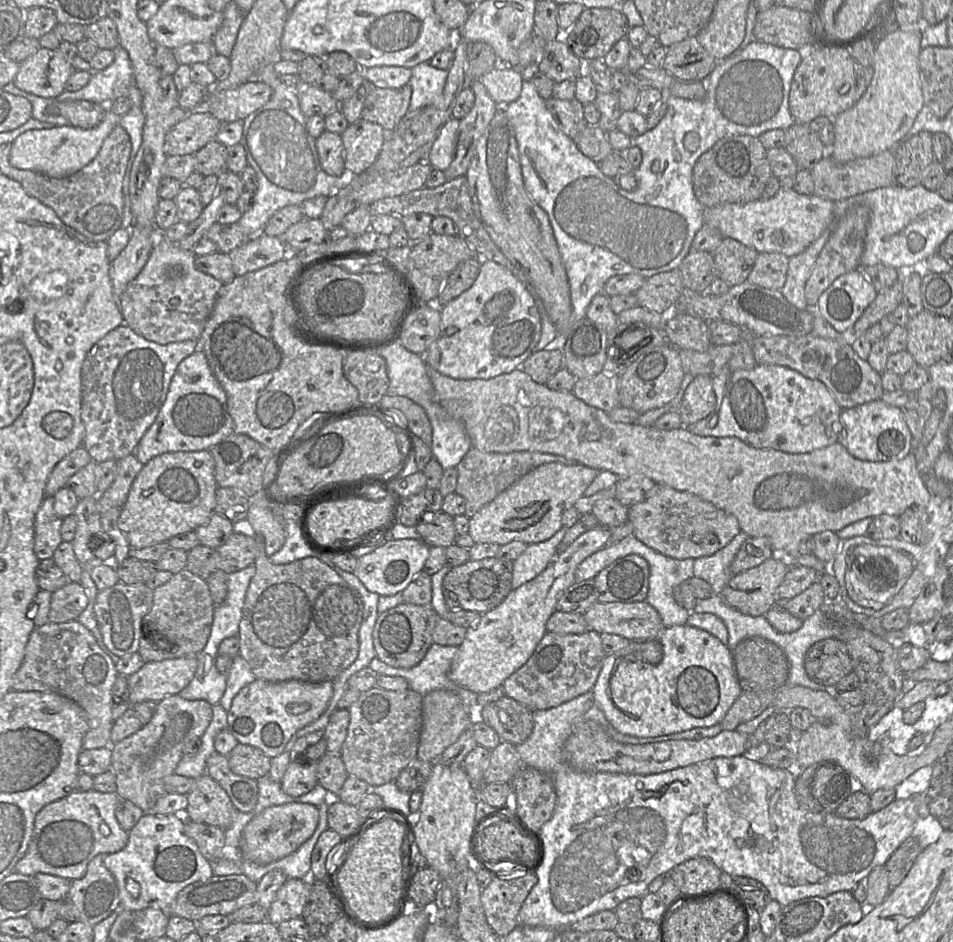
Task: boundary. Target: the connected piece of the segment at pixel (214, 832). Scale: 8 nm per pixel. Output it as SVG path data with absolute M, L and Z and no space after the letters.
M188 819L185 821L184 830L208 861L213 863L223 858L222 850L225 845L225 830Z

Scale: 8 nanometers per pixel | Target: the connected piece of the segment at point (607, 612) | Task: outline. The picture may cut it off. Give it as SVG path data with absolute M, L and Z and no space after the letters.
M646 600L596 602L584 614L589 630L617 634L629 640L658 639L665 628L657 610Z

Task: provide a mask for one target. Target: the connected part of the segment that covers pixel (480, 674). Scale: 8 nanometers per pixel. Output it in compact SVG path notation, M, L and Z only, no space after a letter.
M587 529L566 549L557 553L534 579L524 583L494 609L481 614L477 623L467 628L449 672L449 679L476 694L501 687L503 682L531 657L546 634L546 623L556 610L560 595L575 582L575 571L587 557L610 543L611 529Z

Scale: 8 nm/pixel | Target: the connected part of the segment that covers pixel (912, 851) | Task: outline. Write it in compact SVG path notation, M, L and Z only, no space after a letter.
M908 837L885 863L891 889L906 877L923 848L915 837Z

